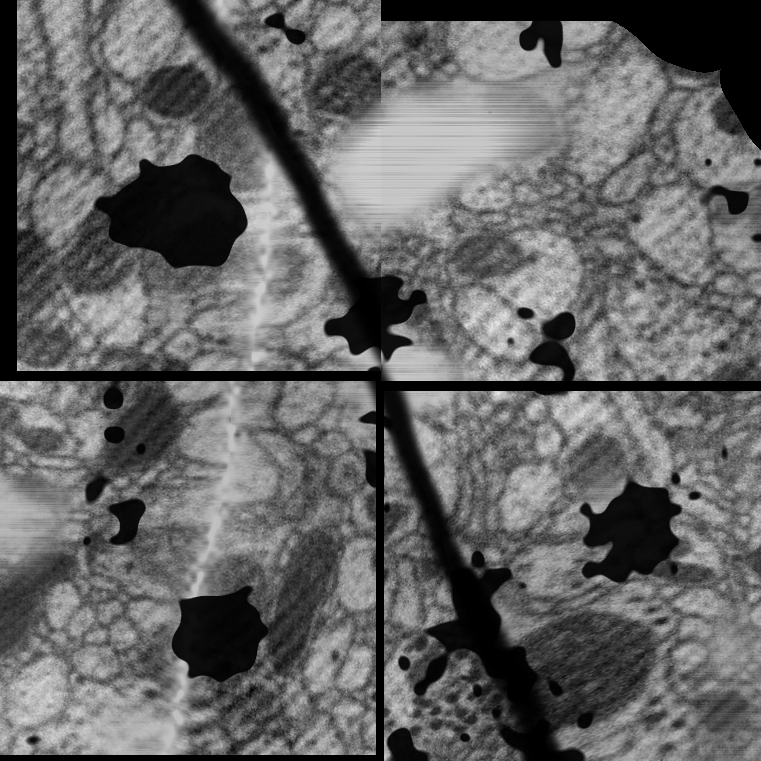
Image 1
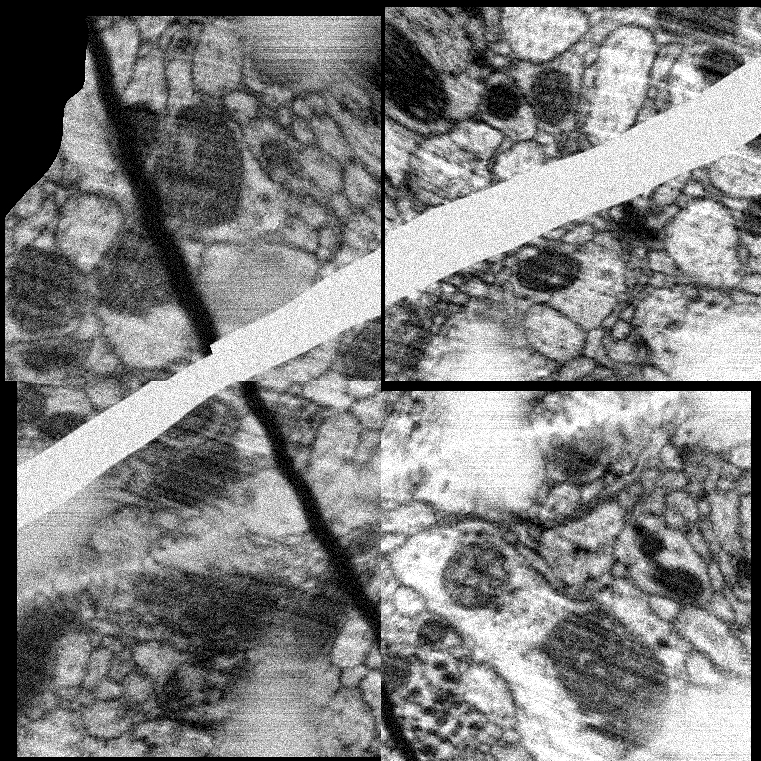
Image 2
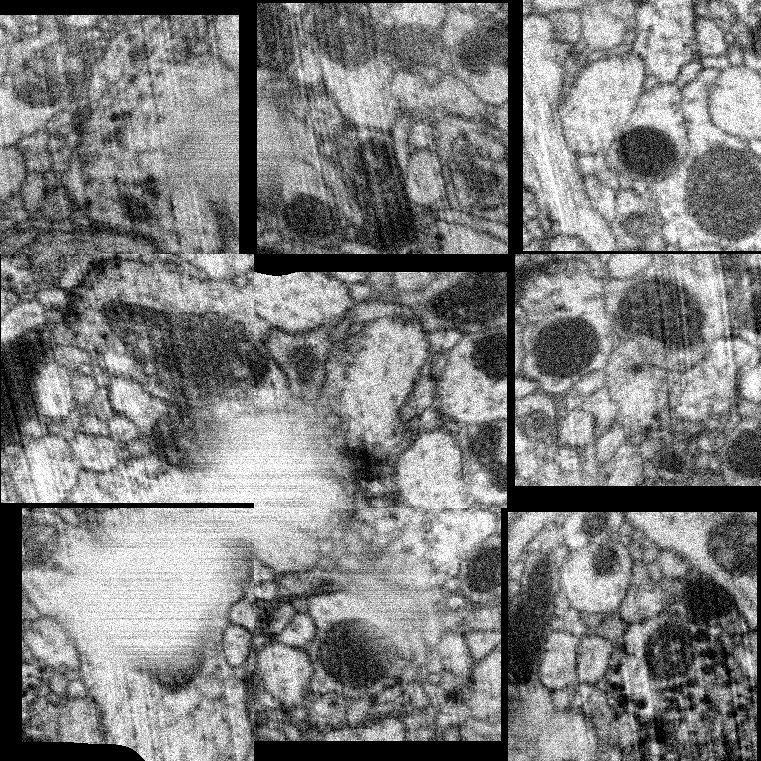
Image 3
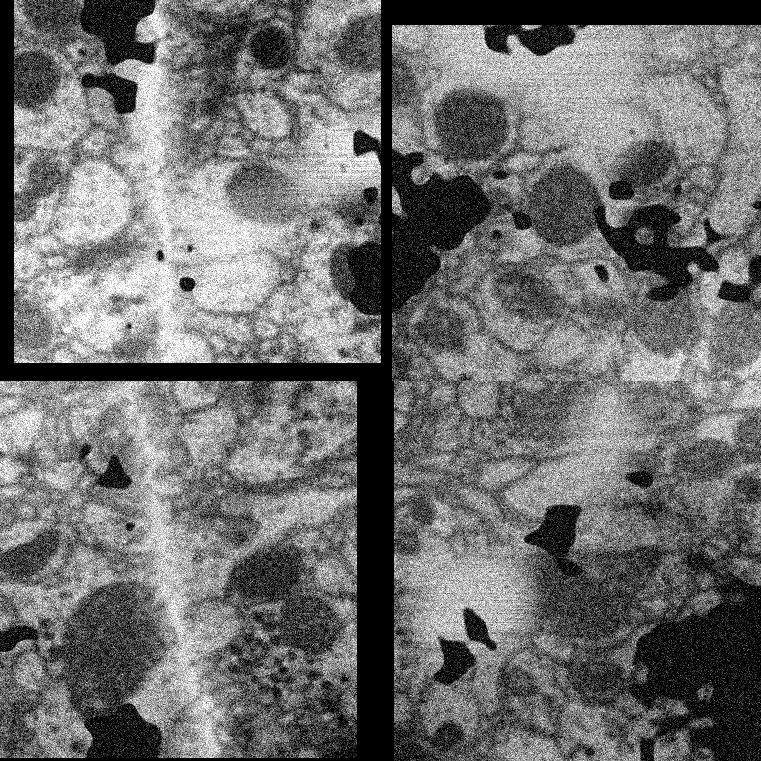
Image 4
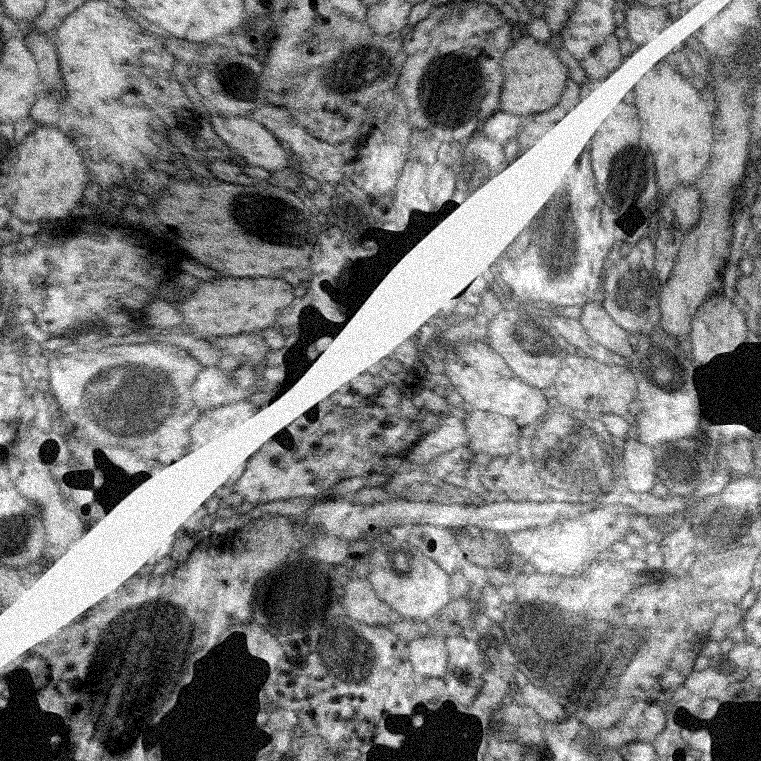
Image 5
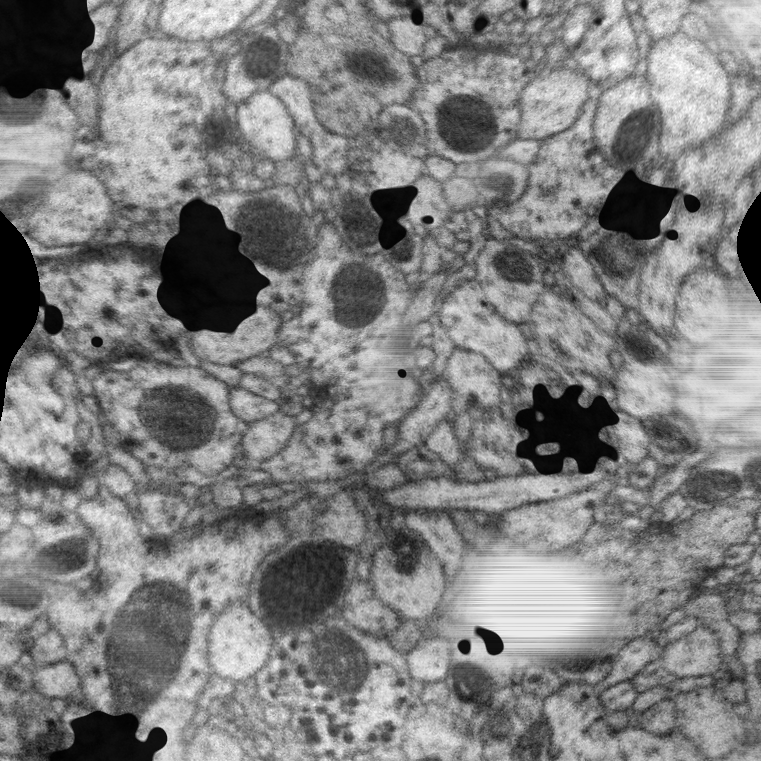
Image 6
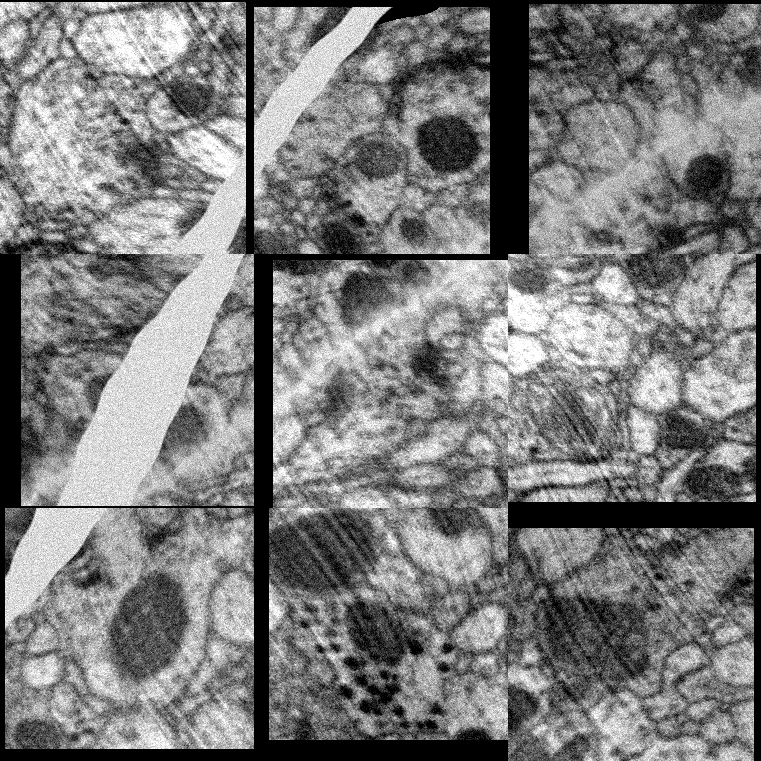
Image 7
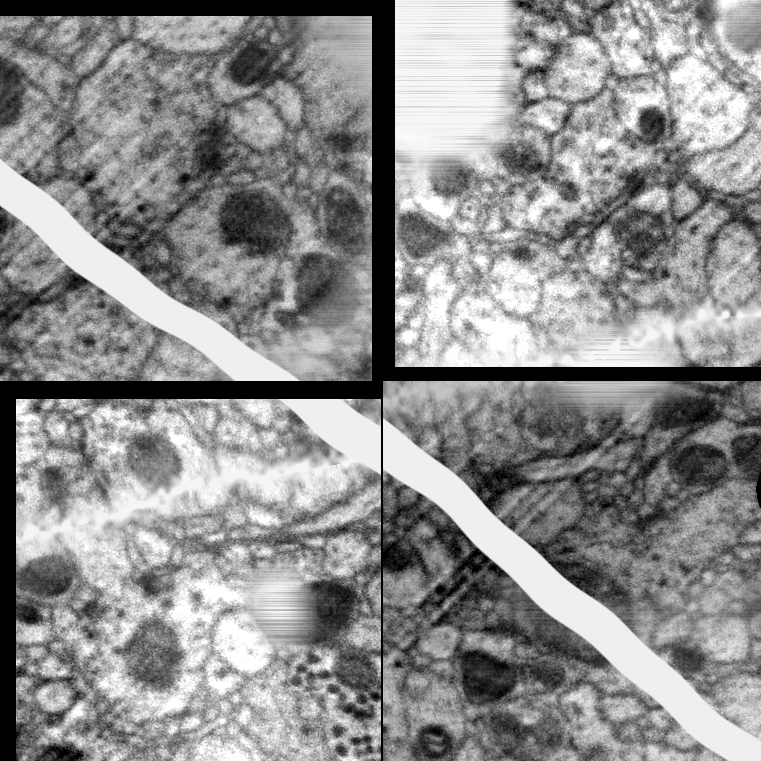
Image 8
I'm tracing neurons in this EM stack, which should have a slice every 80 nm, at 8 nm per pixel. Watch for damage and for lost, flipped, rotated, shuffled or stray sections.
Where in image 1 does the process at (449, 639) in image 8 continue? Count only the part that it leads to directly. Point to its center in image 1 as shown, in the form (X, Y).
(356, 668)

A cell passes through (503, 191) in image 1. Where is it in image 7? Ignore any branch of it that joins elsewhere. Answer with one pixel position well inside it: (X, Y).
(203, 149)

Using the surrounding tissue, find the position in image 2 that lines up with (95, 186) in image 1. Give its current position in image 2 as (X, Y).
(120, 203)

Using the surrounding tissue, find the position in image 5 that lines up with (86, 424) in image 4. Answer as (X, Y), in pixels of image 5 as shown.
(74, 384)

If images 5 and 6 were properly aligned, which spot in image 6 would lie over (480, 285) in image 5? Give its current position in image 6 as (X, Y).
(464, 225)

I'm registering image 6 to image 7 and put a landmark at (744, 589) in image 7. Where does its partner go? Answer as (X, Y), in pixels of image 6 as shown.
(720, 574)

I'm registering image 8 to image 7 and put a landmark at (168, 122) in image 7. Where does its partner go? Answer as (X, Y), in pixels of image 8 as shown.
(228, 98)

